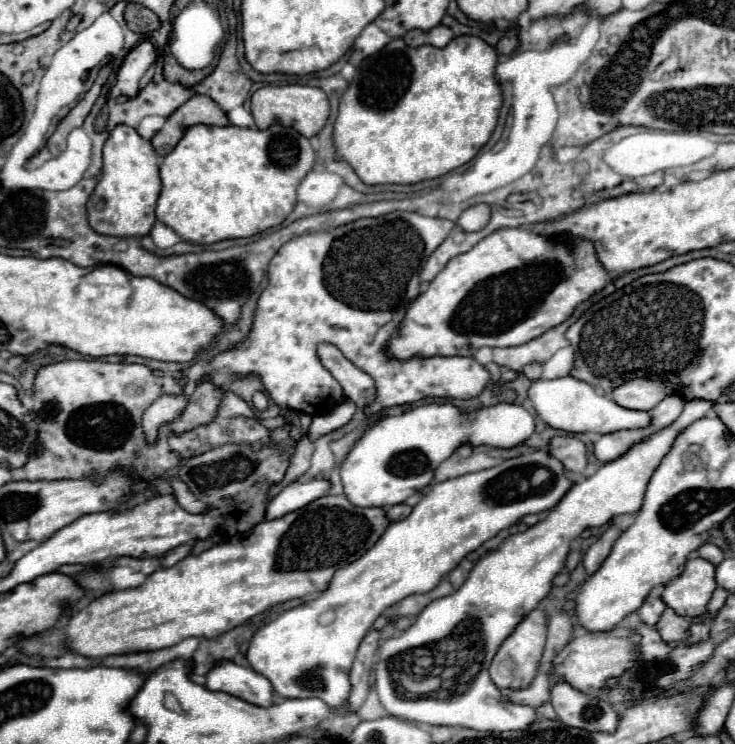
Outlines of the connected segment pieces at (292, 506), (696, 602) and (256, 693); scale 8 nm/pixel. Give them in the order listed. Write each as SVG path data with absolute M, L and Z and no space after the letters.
M310 478L306 482L288 484L278 496L274 496L266 508L266 518L280 518L290 510L300 510L302 506L326 496L330 492L330 480L326 478Z
M704 558L688 560L684 572L664 588L664 604L680 616L700 616L716 590L714 572L716 566Z
M220 662L214 666L206 676L206 688L212 692L232 694L262 708L274 704L274 690L270 680L236 662Z

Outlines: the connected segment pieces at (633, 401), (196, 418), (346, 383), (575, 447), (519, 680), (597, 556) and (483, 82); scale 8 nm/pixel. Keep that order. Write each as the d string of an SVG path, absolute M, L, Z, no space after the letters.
M636 378L622 386L618 386L612 392L612 400L620 404L622 408L630 410L646 410L650 412L658 402L662 402L666 396L670 396L674 390L674 384L662 382L662 380L648 380L648 378Z
M202 382L196 386L194 394L190 396L190 404L186 408L184 418L174 422L174 432L184 434L188 430L194 430L198 426L210 424L220 408L220 402L224 400L224 390L220 386L214 386L212 382Z
M322 342L318 344L316 352L322 366L330 370L330 374L342 386L346 398L350 398L356 406L368 406L370 402L374 402L376 398L374 380L366 372L358 370L348 358L344 358L344 354L334 344Z
M562 436L562 438L552 438L550 440L550 454L558 458L566 470L582 474L588 460L586 460L586 446L578 438L572 436Z
M536 608L532 610L526 620L522 620L518 624L518 628L504 640L502 648L498 650L492 666L490 666L490 678L496 686L500 688L512 688L512 690L520 690L526 688L530 684L530 680L536 676L542 652L544 652L544 644L546 644L546 612Z
M612 524L612 526L586 550L584 560L582 560L582 566L584 566L584 570L586 570L586 576L592 576L592 574L602 566L602 562L606 560L606 556L608 556L610 550L612 550L612 544L614 544L614 540L618 538L618 534L620 534L620 528L618 528L616 524Z
M474 36L454 38L446 48L434 48L434 46L410 48L400 38L396 42L390 42L384 50L380 50L372 58L366 58L358 66L356 78L350 82L348 90L340 98L338 118L334 122L334 134L332 134L334 148L336 148L336 160L348 162L352 166L352 170L358 174L358 178L370 186L372 184L418 184L422 180L438 178L438 176L448 174L454 168L460 168L462 164L470 162L478 154L478 150L490 140L492 130L496 128L496 122L498 122L498 112L502 108L502 94L500 94L500 86L494 78L494 66L496 66L496 50L492 46L488 46L484 40L474 38Z

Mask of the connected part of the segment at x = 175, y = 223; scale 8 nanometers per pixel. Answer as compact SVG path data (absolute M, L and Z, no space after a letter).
M272 124L268 130L190 126L160 166L162 192L156 218L194 244L256 236L280 226L294 210L296 190L312 170L314 158L310 142L282 124Z

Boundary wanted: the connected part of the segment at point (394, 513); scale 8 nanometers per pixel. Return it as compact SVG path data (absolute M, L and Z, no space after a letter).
M396 504L396 506L392 506L392 508L388 510L388 518L390 518L392 522L396 522L396 520L406 518L410 512L412 512L412 508L410 508L408 504Z

